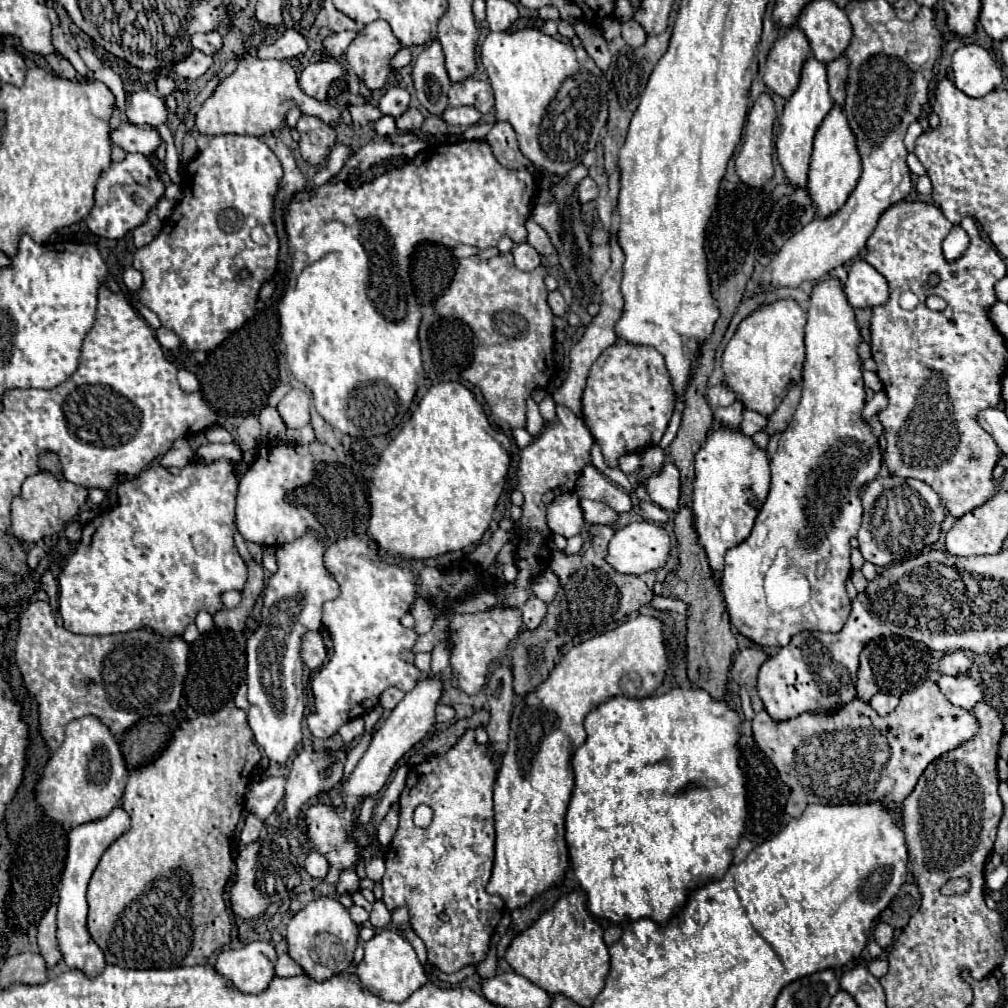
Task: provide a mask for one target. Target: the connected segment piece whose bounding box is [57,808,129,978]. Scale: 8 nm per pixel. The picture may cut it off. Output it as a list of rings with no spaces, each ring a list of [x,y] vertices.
[[[115,808],[109,816],[99,818],[95,822],[81,824],[69,832],[69,846],[67,846],[67,864],[63,870],[63,880],[61,880],[61,892],[59,892],[59,912],[57,912],[57,940],[61,946],[63,960],[67,962],[69,968],[85,970],[91,978],[95,978],[103,968],[105,968],[105,956],[103,950],[95,944],[87,930],[87,884],[91,880],[93,870],[99,864],[101,854],[107,850],[107,846],[117,840],[125,830],[129,828],[129,816],[125,810]]]

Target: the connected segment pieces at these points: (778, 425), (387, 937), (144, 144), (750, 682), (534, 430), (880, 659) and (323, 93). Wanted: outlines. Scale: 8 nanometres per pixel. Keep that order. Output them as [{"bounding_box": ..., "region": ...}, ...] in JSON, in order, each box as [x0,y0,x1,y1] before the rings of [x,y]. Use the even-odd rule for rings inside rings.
[{"bounding_box":[763,382,801,436],"region":[[[797,382],[797,384],[789,390],[789,394],[787,394],[785,400],[781,402],[781,406],[769,416],[767,426],[763,428],[763,432],[765,432],[767,436],[773,436],[773,434],[777,434],[777,432],[785,432],[785,430],[787,430],[787,426],[789,426],[793,414],[795,414],[795,408],[797,408],[797,404],[799,404],[799,398],[801,398],[801,384]]]},{"bounding_box":[357,928,427,1002],"region":[[[385,928],[365,944],[365,958],[357,966],[357,976],[373,994],[391,1002],[405,1002],[415,990],[419,990],[427,982],[425,970],[411,942],[399,936],[399,932],[393,928]]]},{"bounding_box":[111,124,161,156],"region":[[[121,124],[115,132],[111,132],[111,142],[121,146],[125,152],[139,152],[143,156],[151,156],[159,148],[161,136],[155,128],[137,128],[133,124]]]},{"bounding_box":[731,648,767,712],"region":[[[745,648],[735,656],[733,666],[731,666],[731,678],[739,686],[747,688],[747,692],[751,696],[751,708],[755,712],[759,712],[763,708],[763,702],[761,702],[761,698],[757,696],[757,690],[755,690],[755,682],[757,682],[757,670],[765,662],[765,658],[767,656],[761,648]]]},{"bounding_box":[525,398,545,438],"region":[[[527,398],[527,426],[525,426],[527,432],[535,438],[535,436],[539,436],[539,432],[543,430],[543,424],[545,424],[545,420],[541,418],[535,400],[533,400],[533,398]]]},{"bounding_box":[857,636,931,702],"region":[[[883,636],[883,638],[875,638],[873,642],[869,642],[861,654],[861,664],[857,670],[857,698],[863,702],[869,702],[875,694],[879,692],[887,692],[887,694],[895,694],[901,696],[905,690],[913,690],[917,686],[921,686],[925,680],[929,680],[931,674],[931,652],[925,644],[921,642],[913,642],[909,638],[901,638],[901,636]]]},{"bounding_box":[299,58,345,100],"region":[[[325,58],[317,64],[309,64],[301,76],[299,76],[299,86],[301,90],[319,100],[327,100],[327,92],[335,80],[341,80],[345,76],[345,66],[337,58]]]}]

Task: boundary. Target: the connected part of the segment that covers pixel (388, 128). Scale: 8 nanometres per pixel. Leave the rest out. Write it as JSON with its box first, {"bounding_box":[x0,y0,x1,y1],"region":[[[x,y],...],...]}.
{"bounding_box":[375,116,395,138],"region":[[[383,116],[375,122],[375,130],[381,138],[389,138],[391,134],[395,134],[395,118],[393,116]]]}

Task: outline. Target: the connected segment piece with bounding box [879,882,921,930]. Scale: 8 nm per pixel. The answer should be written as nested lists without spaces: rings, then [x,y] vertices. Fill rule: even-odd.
[[[905,882],[899,894],[891,900],[891,904],[881,912],[879,920],[889,922],[895,930],[901,930],[905,922],[919,910],[921,906],[921,892],[915,882]]]

